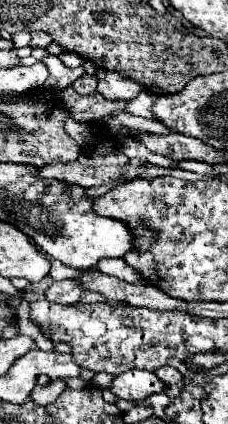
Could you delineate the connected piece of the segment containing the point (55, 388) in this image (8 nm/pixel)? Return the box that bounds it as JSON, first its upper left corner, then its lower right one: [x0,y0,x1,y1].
[30,379,68,405]

